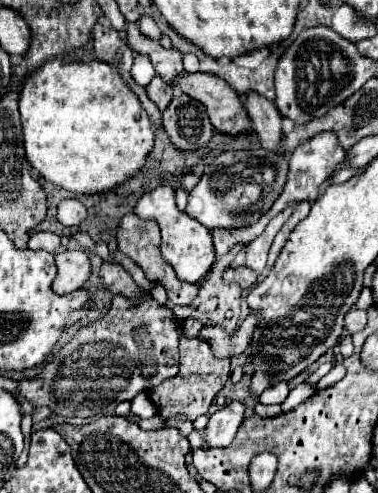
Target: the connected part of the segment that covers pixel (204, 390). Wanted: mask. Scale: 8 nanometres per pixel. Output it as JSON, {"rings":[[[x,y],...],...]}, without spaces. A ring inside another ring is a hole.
{"rings":[[[178,320],[178,334],[180,334],[180,372],[168,380],[164,380],[160,386],[150,390],[150,400],[156,408],[156,412],[162,418],[174,418],[176,414],[184,414],[188,420],[196,420],[200,414],[208,412],[210,402],[216,398],[220,388],[230,378],[230,358],[216,358],[212,356],[212,348],[206,340],[200,338],[188,338],[184,334],[184,322]]]}

